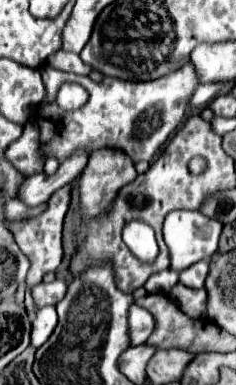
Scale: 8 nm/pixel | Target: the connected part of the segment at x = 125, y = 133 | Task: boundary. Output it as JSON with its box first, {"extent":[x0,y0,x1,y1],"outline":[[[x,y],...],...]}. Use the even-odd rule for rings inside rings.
{"extent":[40,63,200,163],"outline":[[[192,63],[182,65],[182,69],[176,69],[174,73],[154,79],[154,81],[144,81],[144,83],[134,83],[134,81],[122,81],[114,77],[104,77],[102,83],[94,83],[90,77],[84,75],[74,75],[74,73],[64,73],[58,69],[52,69],[50,65],[42,65],[42,81],[46,85],[46,101],[42,101],[42,111],[40,119],[46,117],[50,131],[40,131],[40,151],[42,157],[46,159],[48,153],[54,153],[58,161],[64,161],[74,149],[78,147],[88,147],[90,151],[100,149],[100,147],[114,147],[122,149],[126,155],[132,157],[134,163],[138,161],[150,161],[154,153],[160,149],[160,145],[170,137],[170,133],[180,125],[188,105],[190,97],[200,85],[198,73]],[[64,81],[72,81],[82,85],[88,91],[88,101],[76,111],[64,113],[54,105],[54,97],[58,93],[58,87]]]}

